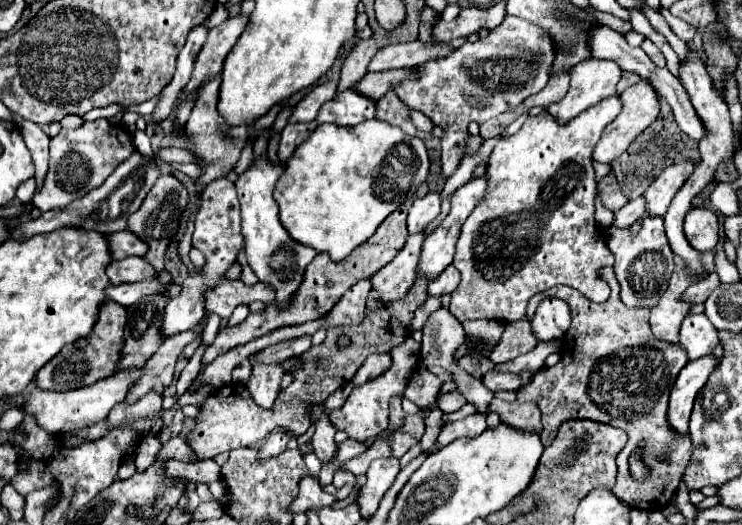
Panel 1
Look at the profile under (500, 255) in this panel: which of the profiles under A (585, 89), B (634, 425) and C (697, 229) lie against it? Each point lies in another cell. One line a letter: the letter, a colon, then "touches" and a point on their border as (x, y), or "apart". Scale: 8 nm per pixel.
A: touches (579, 112)
B: touches (578, 289)
C: apart

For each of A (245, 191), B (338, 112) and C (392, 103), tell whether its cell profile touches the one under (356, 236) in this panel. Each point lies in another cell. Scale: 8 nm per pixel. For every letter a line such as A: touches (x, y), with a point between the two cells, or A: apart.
A: touches (279, 215)
B: touches (346, 125)
C: touches (396, 125)

